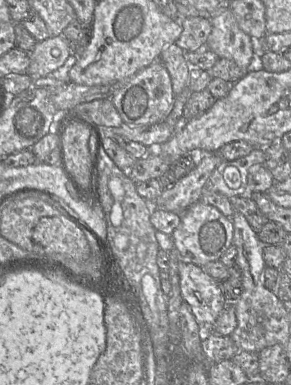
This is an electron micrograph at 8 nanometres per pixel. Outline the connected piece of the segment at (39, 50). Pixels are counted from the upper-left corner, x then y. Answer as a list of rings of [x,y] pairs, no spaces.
[[[62,35],[37,42],[31,53],[27,74],[33,79],[46,77],[64,65],[68,57],[69,41]]]

